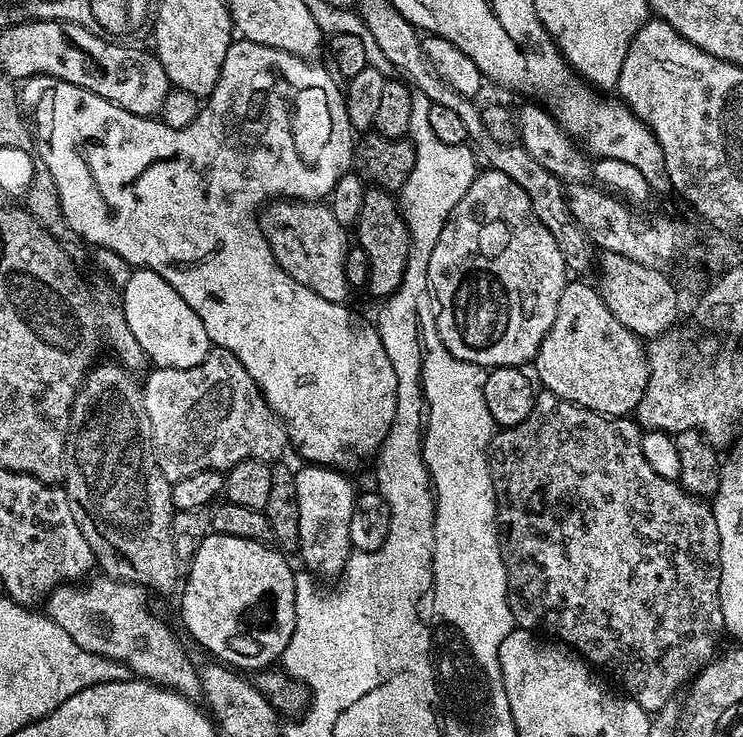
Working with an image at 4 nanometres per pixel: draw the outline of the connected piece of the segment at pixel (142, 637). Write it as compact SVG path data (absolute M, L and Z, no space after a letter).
M103 574L97 577L97 580L89 579L79 586L69 582L53 588L46 601L47 616L62 626L62 630L82 646L82 650L117 660L139 679L170 688L193 702L199 701L202 695L197 667L192 666L192 660L180 645L179 638L148 609L144 601L145 589L139 584L125 584Z

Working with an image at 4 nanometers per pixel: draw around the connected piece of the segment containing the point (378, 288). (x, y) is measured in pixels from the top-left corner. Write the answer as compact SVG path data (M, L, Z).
M367 189L363 198L362 212L354 226L354 231L358 236L358 246L366 250L371 262L367 291L370 290L378 300L391 296L401 284L409 252L408 228L395 197L383 189Z

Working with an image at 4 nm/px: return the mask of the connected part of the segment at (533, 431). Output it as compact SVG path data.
M544 390L537 395L534 410L526 414L526 422L518 422L518 426L513 428L500 428L493 435L488 444L488 469L496 495L500 553L508 571L508 605L513 621L522 628L545 628L561 636L556 638L579 653L593 669L609 672L644 712L655 714L673 703L677 699L676 691L680 687L683 689L717 655L720 635L723 637L726 629L720 605L720 539L711 503L699 496L691 496L677 481L654 474L654 470L650 470L650 462L646 462L642 454L641 435L642 429L635 419L599 416L597 412L571 404Z

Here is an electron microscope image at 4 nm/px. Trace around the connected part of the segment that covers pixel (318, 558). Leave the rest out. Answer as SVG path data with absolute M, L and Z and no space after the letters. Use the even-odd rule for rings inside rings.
M308 464L307 466L304 466L304 469L299 469L299 471L296 472L296 485L298 486L298 542L300 543L300 547L298 549L298 557L300 556L301 562L304 563L301 565L303 565L303 567L307 569L307 571L315 574L317 577L339 577L340 573L343 572L344 567L346 566L348 557L351 556L354 551L352 543L350 542L350 514L354 510L354 502L356 501L358 492L357 489L352 489L351 482L348 481L347 478L344 477L340 472L343 471L337 470L332 466L325 466L323 464Z

